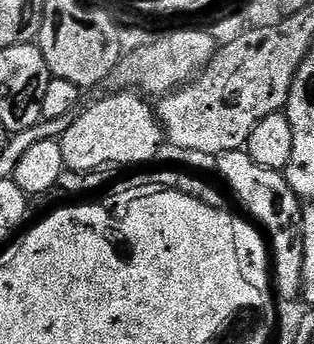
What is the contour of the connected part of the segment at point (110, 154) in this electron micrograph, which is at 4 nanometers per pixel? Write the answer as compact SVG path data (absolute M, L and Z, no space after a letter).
M125 91L123 93L109 93L101 101L92 101L89 109L85 108L80 118L59 137L62 147L62 159L64 168L69 173L91 173L103 170L103 165L140 165L147 166L155 162L160 153L160 144L165 144L164 130L160 128L160 119L156 116L153 106L147 105L145 98L136 91Z

